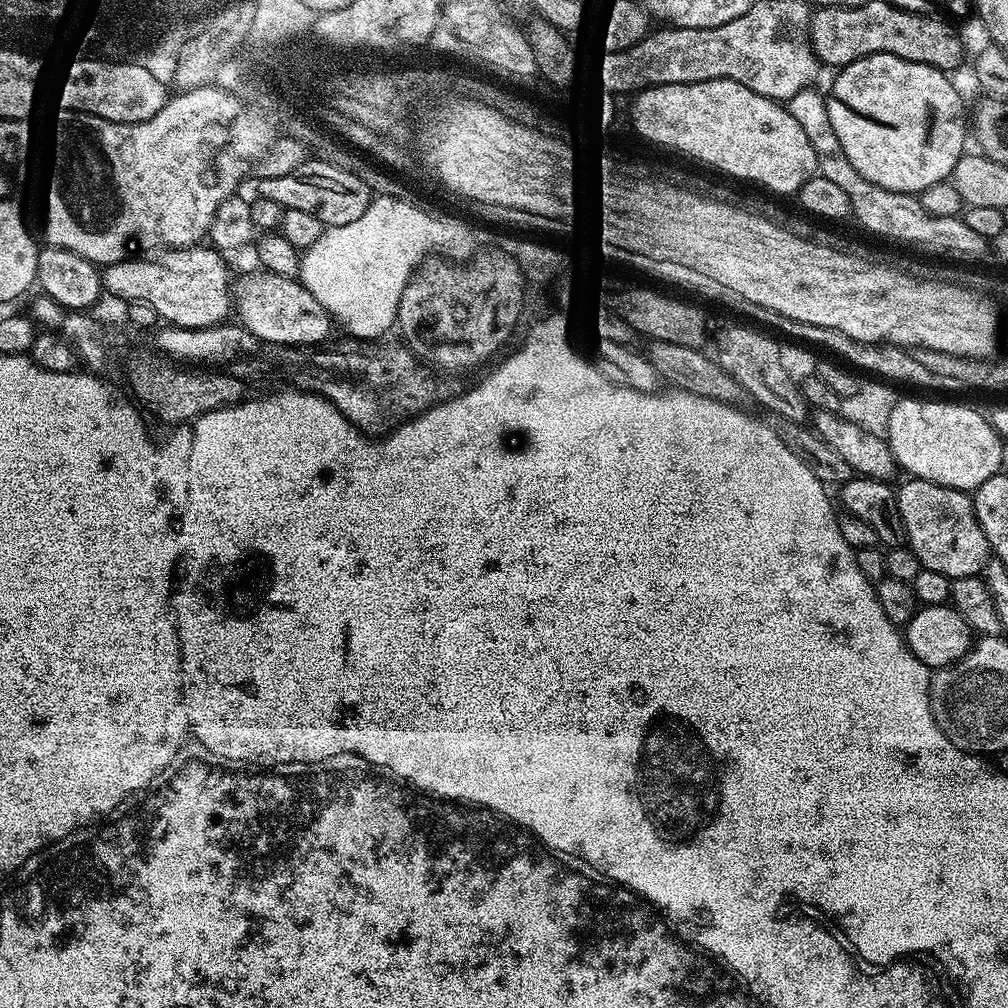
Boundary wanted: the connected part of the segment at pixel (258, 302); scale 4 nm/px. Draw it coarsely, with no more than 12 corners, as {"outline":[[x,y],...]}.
{"outline":[[299,279],[234,280],[239,323],[265,345],[319,345],[330,318]]}

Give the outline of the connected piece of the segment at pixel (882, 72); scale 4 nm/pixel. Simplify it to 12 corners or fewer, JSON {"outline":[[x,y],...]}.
{"outline":[[843,65],[830,126],[862,178],[922,193],[966,152],[949,73]]}

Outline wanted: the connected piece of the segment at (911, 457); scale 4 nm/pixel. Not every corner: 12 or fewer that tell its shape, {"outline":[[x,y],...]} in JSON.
{"outline":[[900,398],[886,439],[909,477],[966,493],[1005,441],[968,404]]}

